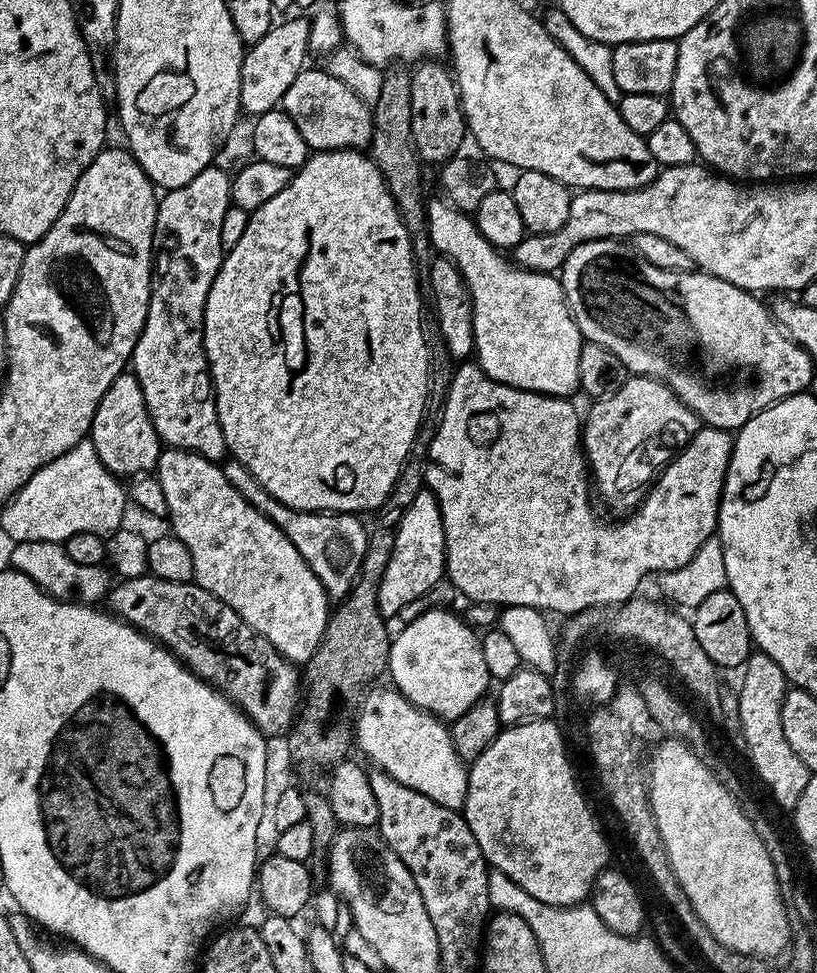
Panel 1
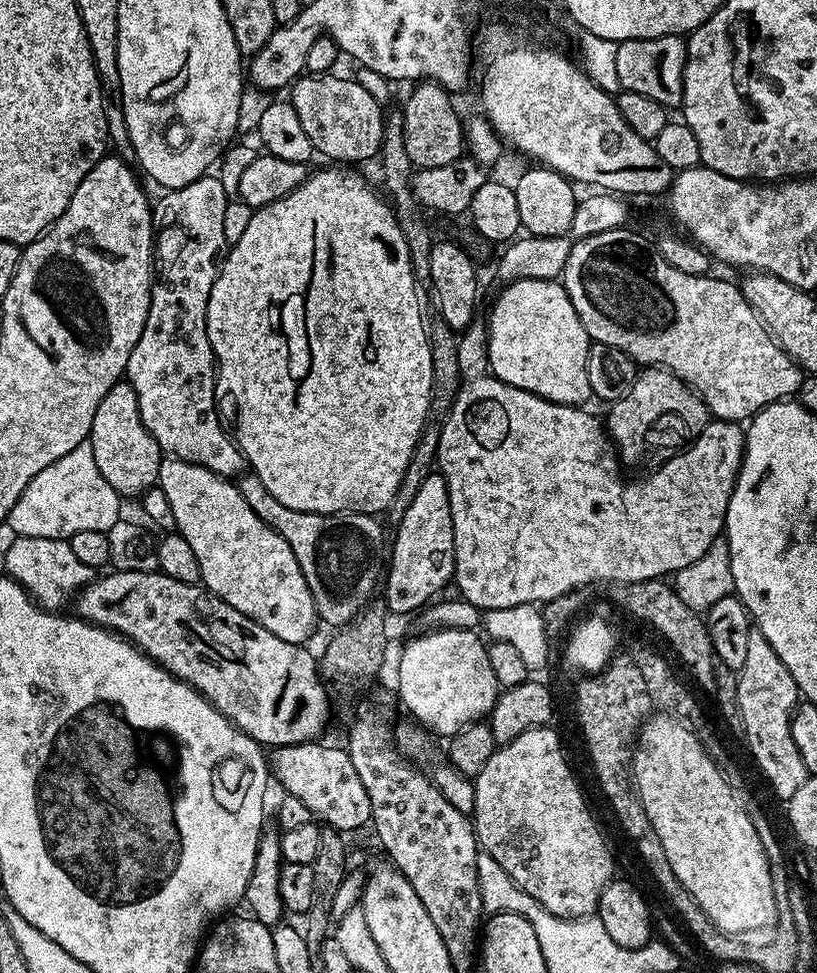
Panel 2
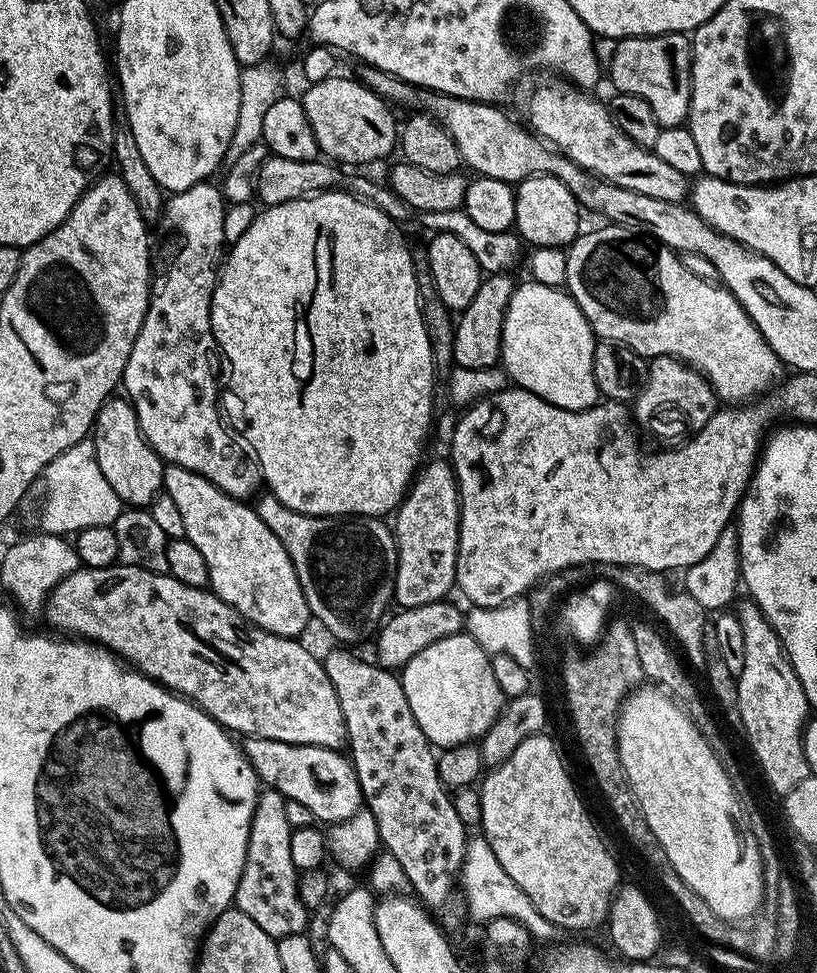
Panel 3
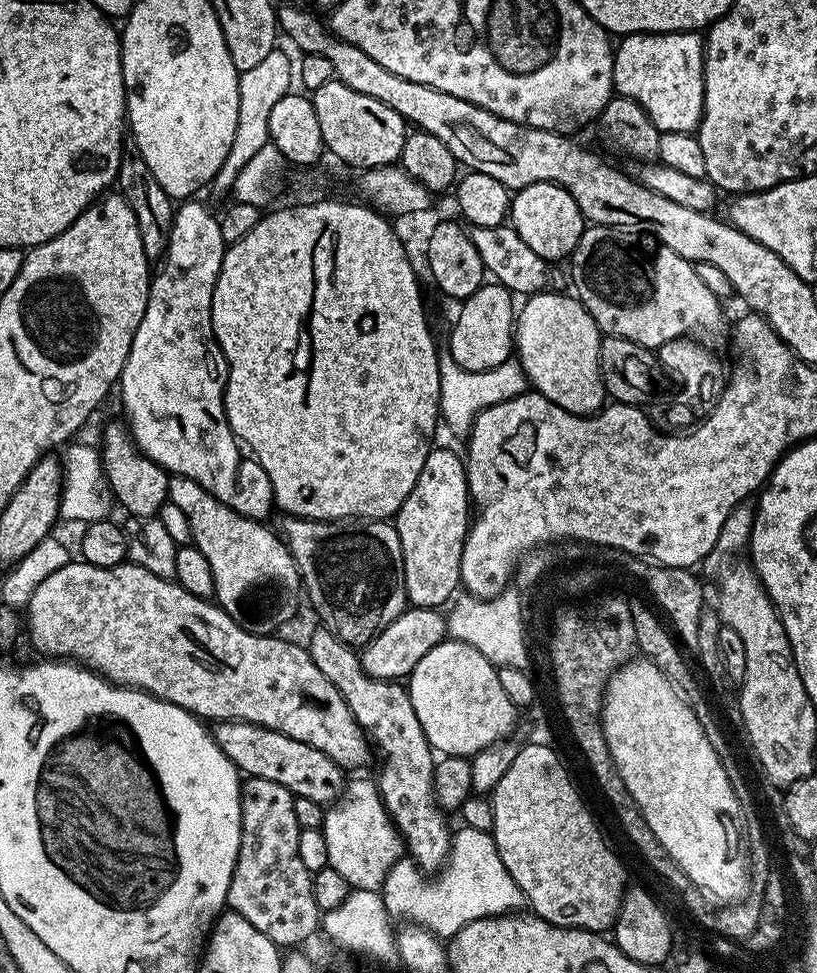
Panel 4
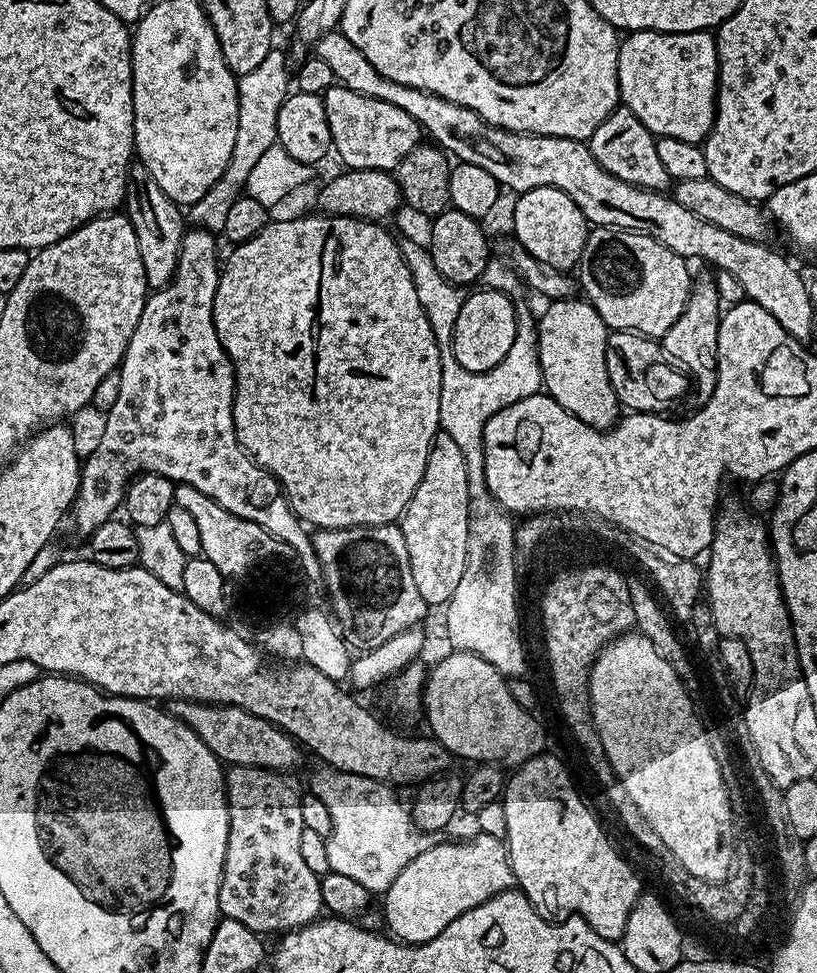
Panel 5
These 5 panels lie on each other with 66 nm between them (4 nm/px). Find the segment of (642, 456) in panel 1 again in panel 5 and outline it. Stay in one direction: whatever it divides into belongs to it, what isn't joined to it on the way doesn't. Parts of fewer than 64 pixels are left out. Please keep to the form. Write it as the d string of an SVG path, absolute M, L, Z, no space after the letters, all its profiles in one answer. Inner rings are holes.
M697 279L692 286L684 313L666 330L662 338L662 352L673 365L679 366L690 377L691 387L696 388L697 401L709 400L714 394L714 386L718 382L716 359L718 358L718 326L719 319L704 320L704 308L708 312L718 307L717 293L713 281Z

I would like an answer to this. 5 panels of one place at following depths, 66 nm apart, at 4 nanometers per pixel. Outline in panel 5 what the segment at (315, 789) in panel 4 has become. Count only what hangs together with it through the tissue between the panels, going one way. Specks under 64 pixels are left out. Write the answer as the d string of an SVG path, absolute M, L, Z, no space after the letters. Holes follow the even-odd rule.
M174 700L171 701L170 711L177 720L194 730L200 741L225 765L292 770L300 760L301 745L288 733L238 706L203 704L201 700Z

